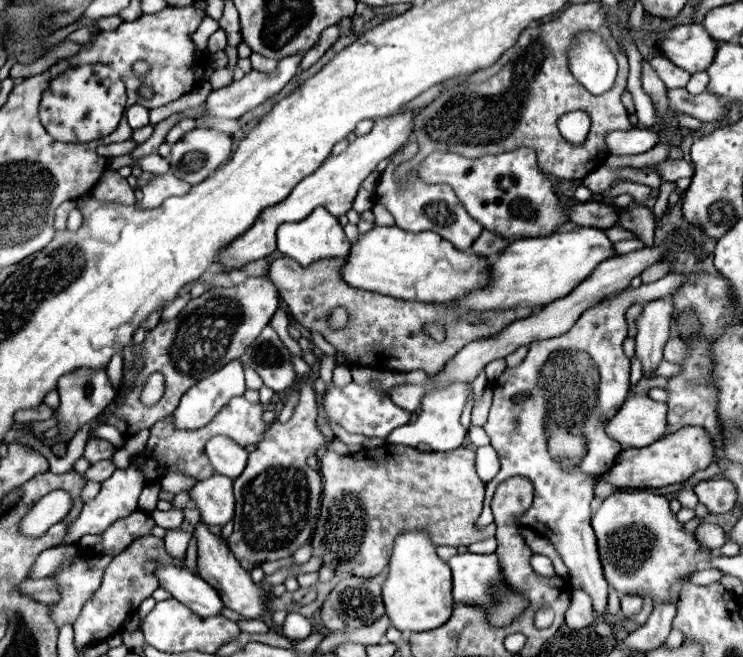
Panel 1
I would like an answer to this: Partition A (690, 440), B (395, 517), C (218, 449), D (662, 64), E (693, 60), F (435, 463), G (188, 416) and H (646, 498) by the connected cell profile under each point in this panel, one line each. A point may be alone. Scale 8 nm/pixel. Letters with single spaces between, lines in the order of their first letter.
A
B F
C
D
E
G
H

